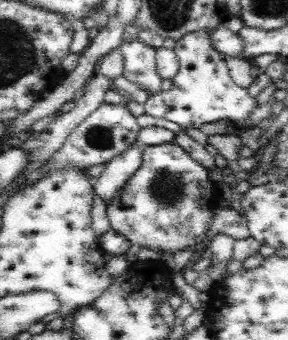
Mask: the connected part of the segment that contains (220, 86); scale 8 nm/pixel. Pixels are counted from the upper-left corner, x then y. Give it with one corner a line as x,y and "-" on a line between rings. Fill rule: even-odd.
199,30
182,36
176,41
174,51
179,59
179,72
167,91
155,92
144,104
145,113
153,118
164,118
177,124
181,130
201,129
204,124
215,124
227,120
231,125
245,125
260,105
249,95
247,88
237,86
230,79
225,56
210,47
210,30

